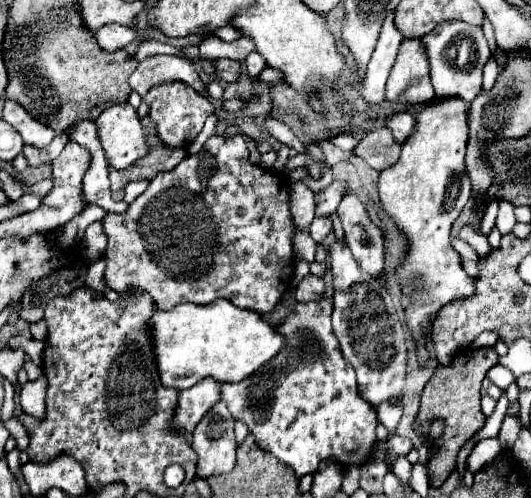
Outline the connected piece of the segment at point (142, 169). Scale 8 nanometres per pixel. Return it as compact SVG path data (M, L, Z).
M143 120L143 124L149 128L149 144L151 150L145 158L141 158L139 162L135 162L131 168L127 168L127 178L133 176L133 180L151 180L155 178L159 172L165 170L173 170L185 156L187 150L167 150L167 146L163 146L163 142L159 142L159 136L155 134L155 128L151 128L151 120Z

